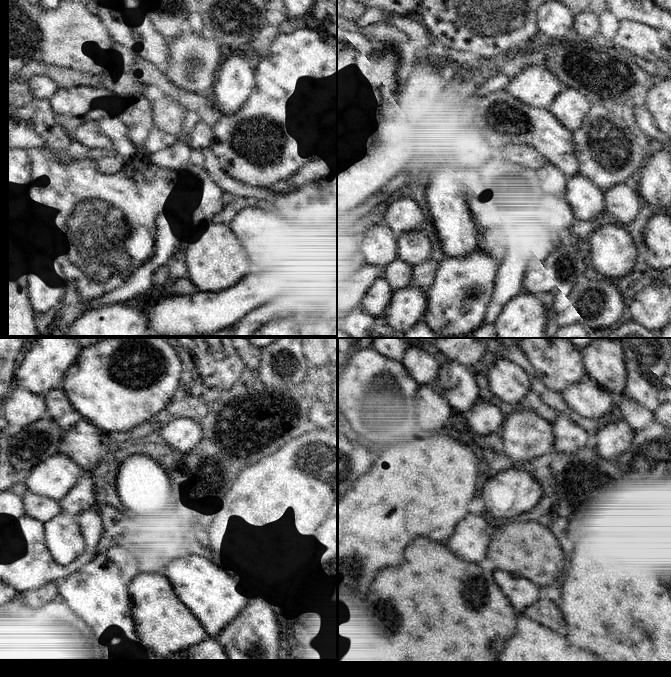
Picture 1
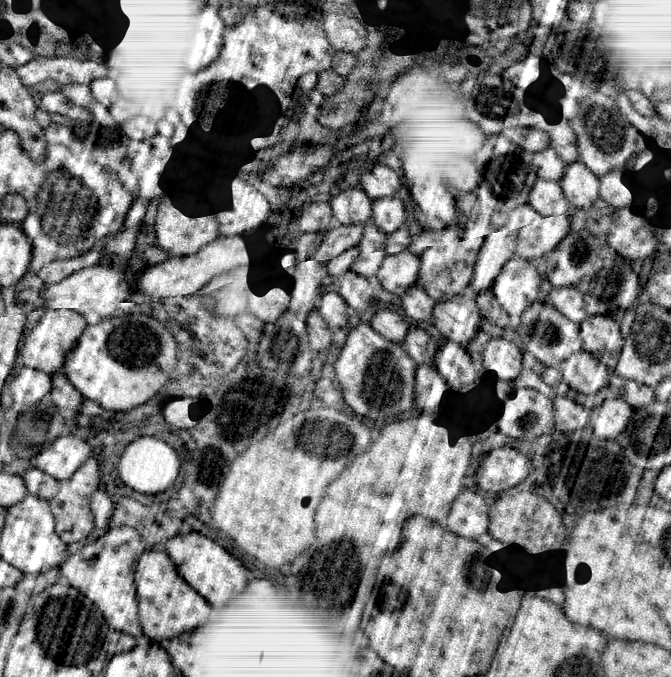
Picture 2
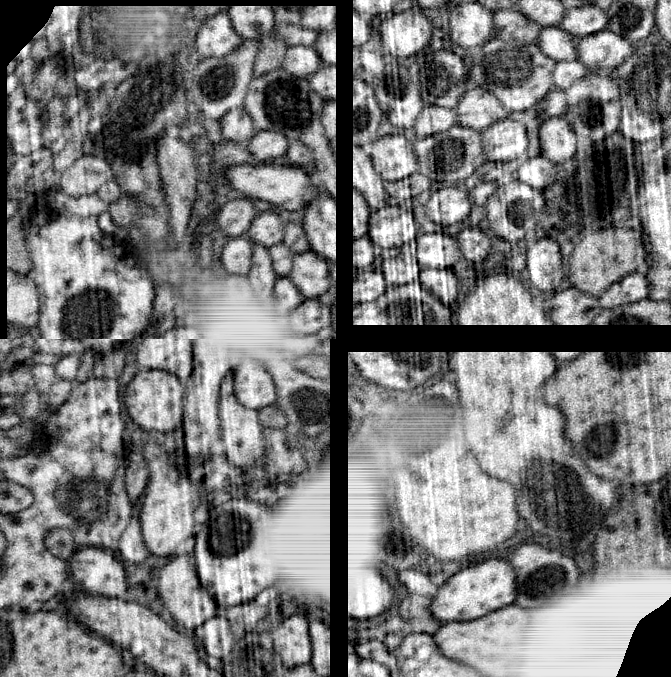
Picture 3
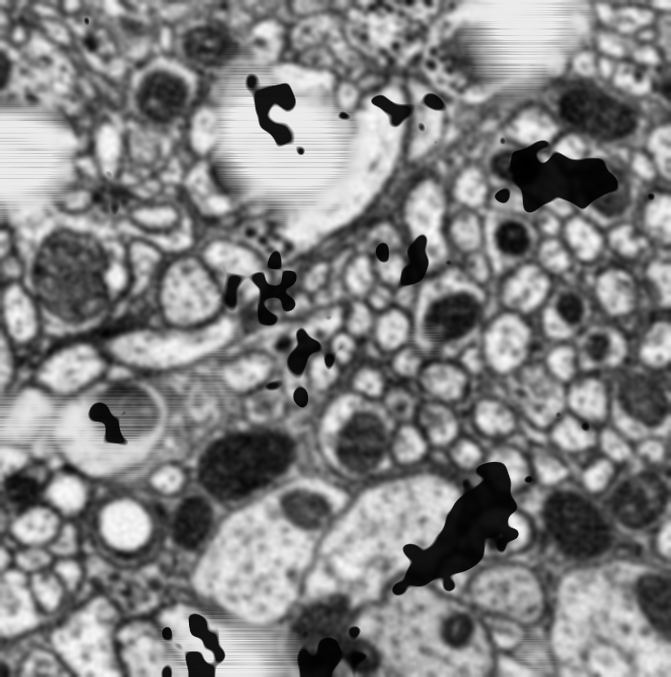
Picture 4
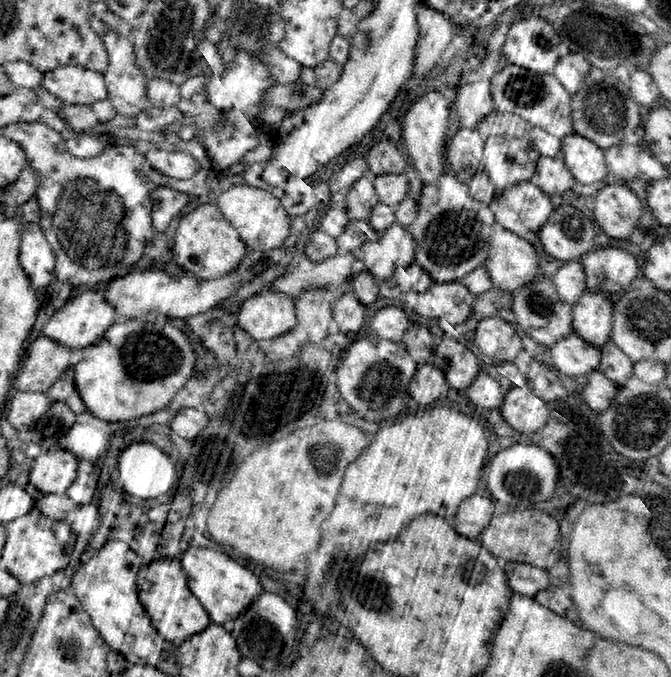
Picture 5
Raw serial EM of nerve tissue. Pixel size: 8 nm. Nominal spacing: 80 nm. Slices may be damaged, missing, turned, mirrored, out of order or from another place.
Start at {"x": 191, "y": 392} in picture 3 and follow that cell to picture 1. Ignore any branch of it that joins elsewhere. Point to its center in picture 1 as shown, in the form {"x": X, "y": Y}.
{"x": 206, "y": 314}

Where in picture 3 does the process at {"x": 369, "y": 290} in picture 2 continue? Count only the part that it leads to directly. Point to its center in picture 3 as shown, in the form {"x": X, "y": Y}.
{"x": 312, "y": 315}

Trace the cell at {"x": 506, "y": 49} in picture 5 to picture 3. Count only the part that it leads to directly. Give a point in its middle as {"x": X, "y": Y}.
{"x": 217, "y": 37}

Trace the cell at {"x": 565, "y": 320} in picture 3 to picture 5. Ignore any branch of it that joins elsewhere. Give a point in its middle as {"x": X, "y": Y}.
{"x": 476, "y": 514}

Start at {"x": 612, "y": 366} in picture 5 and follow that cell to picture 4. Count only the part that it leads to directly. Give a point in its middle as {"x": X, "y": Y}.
{"x": 612, "y": 445}

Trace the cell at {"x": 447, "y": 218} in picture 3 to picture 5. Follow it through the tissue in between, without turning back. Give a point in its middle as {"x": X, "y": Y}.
{"x": 495, "y": 336}

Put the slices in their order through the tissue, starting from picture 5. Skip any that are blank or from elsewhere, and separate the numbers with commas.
5, 4, 1, 2, 3

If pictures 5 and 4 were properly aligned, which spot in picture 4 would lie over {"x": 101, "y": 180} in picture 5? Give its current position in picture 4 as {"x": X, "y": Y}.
{"x": 83, "y": 236}

